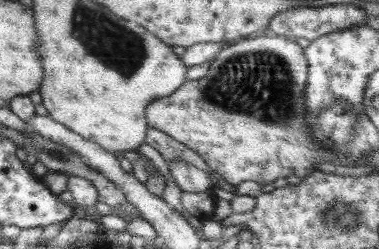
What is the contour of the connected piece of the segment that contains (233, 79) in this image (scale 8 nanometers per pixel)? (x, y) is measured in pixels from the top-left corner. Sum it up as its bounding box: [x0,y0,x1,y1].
[146,34,341,185]

